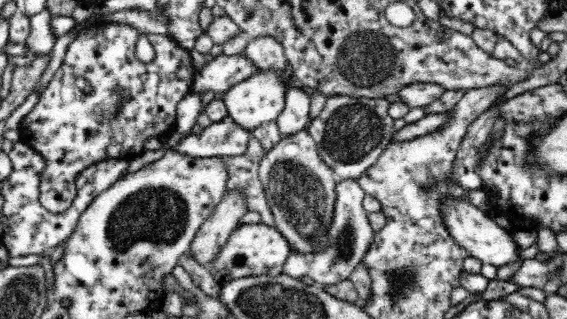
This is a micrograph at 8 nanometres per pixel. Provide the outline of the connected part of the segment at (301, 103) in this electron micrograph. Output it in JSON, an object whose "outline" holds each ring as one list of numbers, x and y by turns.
{"outline":[[293,84,286,92,285,107,276,123,282,136,289,136,306,127,310,113,310,90]]}

